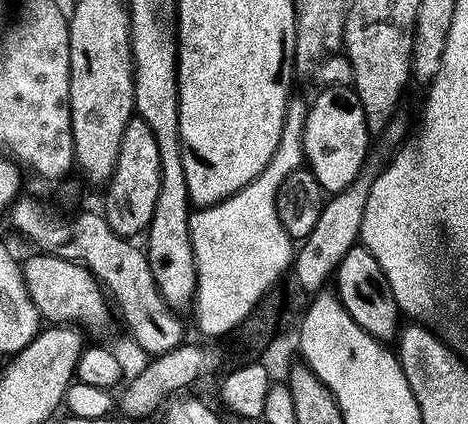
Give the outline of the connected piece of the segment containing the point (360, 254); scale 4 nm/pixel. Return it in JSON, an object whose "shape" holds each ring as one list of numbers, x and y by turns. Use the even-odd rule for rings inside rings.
{"shape":[[361,243,352,246,337,266,337,279,337,299,352,320,378,341,393,342,400,328,400,310,392,295,392,287,388,287,388,279,384,279,384,271,380,271,380,263,376,263,372,251,368,251]]}

